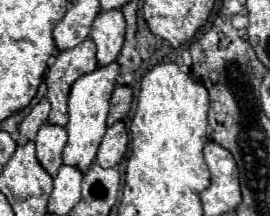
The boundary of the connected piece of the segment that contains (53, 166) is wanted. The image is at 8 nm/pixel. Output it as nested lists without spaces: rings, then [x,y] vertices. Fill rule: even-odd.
[[[45,123],[35,137],[37,161],[51,177],[55,177],[61,167],[61,153],[65,143],[67,143],[67,131],[65,127],[59,127],[59,125]]]

